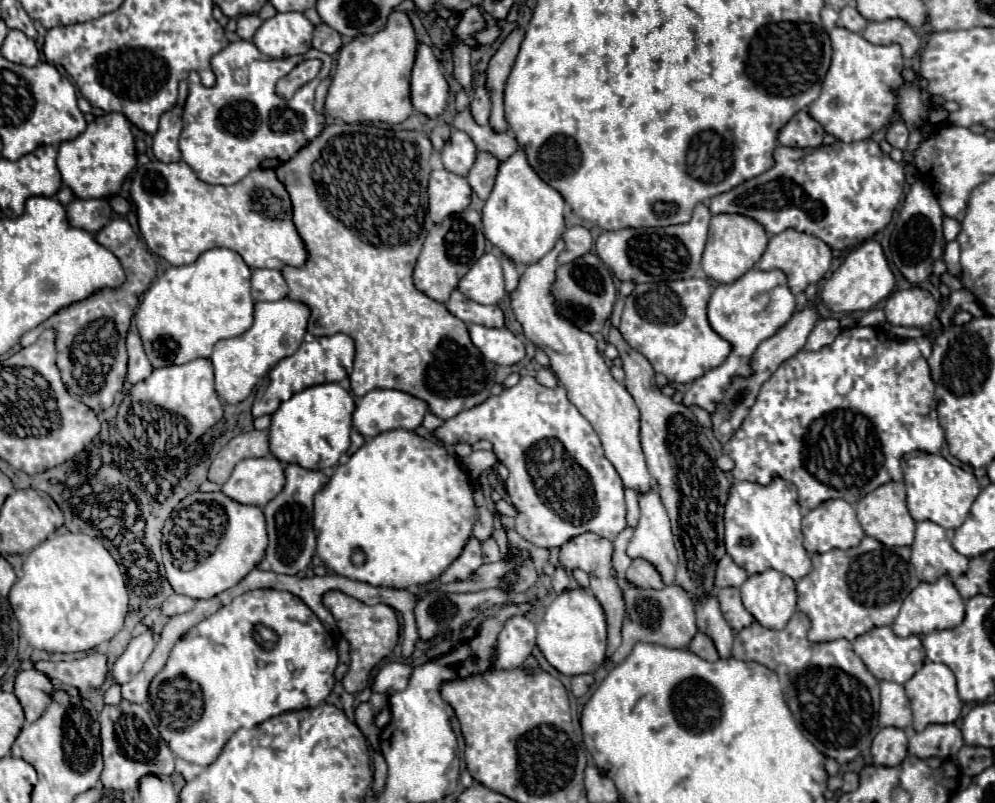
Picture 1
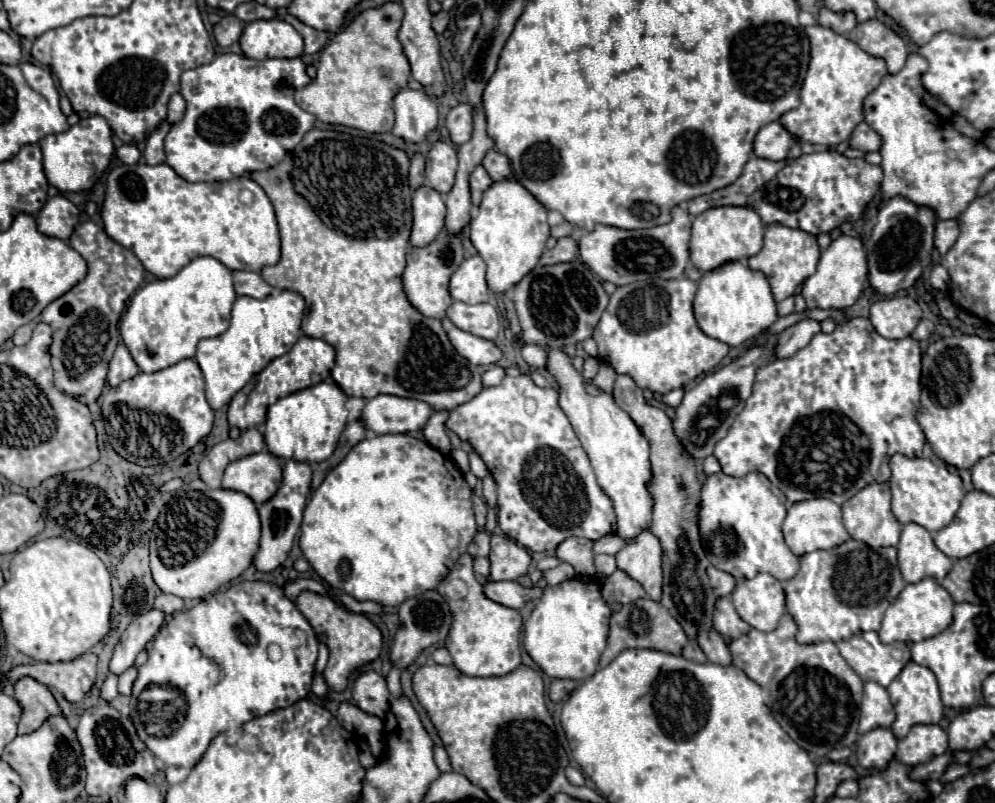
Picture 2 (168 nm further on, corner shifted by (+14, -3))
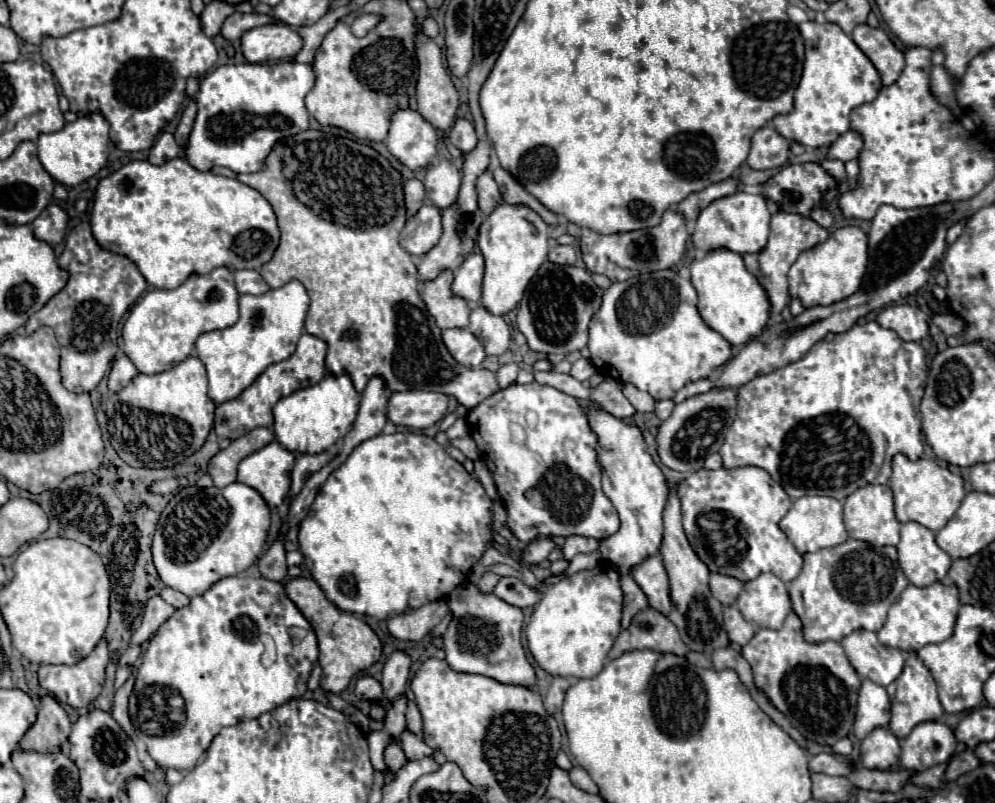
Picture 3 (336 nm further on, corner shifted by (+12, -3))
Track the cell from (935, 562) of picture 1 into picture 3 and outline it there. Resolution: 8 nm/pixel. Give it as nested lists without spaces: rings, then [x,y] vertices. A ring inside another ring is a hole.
[[[918,522],[902,524],[896,548],[900,568],[914,586],[928,586],[944,580],[952,566],[952,558],[938,548],[934,532]]]

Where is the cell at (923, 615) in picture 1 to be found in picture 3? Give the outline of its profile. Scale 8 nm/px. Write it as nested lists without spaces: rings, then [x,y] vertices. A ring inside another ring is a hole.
[[[934,582],[930,586],[918,588],[910,584],[902,592],[898,602],[890,606],[888,620],[878,632],[878,642],[900,650],[920,650],[926,644],[942,642],[952,636],[958,608],[960,608],[960,600],[956,586],[944,586],[940,582]]]

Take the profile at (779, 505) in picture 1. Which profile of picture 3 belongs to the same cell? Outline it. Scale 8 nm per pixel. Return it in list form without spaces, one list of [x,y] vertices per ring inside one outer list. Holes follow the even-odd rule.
[[[754,466],[734,468],[734,470],[726,470],[726,468],[698,470],[692,476],[688,476],[684,482],[678,484],[678,496],[682,502],[684,532],[692,544],[694,552],[710,568],[710,572],[734,576],[742,582],[754,580],[762,572],[772,572],[784,582],[790,582],[800,574],[802,556],[788,542],[786,534],[778,526],[780,520],[790,510],[792,500],[784,492],[784,488],[770,478],[770,474],[766,470],[754,468]]]

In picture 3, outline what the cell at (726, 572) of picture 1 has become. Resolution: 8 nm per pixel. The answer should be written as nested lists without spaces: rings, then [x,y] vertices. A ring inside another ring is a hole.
[[[710,574],[710,592],[724,606],[734,604],[736,598],[738,598],[738,594],[740,594],[740,590],[742,590],[742,582],[740,580],[736,580],[732,576]]]

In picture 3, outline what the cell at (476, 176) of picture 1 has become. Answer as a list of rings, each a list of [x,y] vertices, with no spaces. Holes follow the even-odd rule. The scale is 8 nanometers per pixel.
[[[486,170],[484,174],[478,176],[476,190],[478,190],[478,206],[484,214],[490,214],[494,210],[494,204],[502,202],[502,196],[498,192],[498,184],[494,182],[490,170]]]

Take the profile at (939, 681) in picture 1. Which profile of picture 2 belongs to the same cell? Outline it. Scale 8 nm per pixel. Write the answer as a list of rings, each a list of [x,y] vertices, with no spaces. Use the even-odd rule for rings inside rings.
[[[910,660],[886,690],[896,710],[896,720],[892,724],[892,732],[896,738],[904,738],[914,724],[938,724],[940,722],[944,714],[944,706],[940,700],[936,676],[926,666],[920,666]]]

